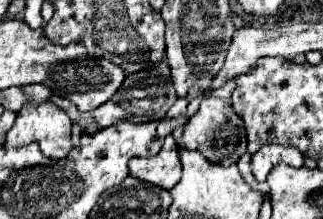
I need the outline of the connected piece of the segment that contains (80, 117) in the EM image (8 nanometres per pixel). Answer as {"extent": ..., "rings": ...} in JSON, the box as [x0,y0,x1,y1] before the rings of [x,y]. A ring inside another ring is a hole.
{"extent":[51,96,95,124],"rings":[[[51,96],[51,102],[57,104],[61,110],[65,110],[65,112],[69,114],[69,118],[71,118],[73,124],[95,124],[95,122],[93,122],[93,116],[91,116],[89,112],[79,112],[69,100],[59,98],[59,96]]]}

